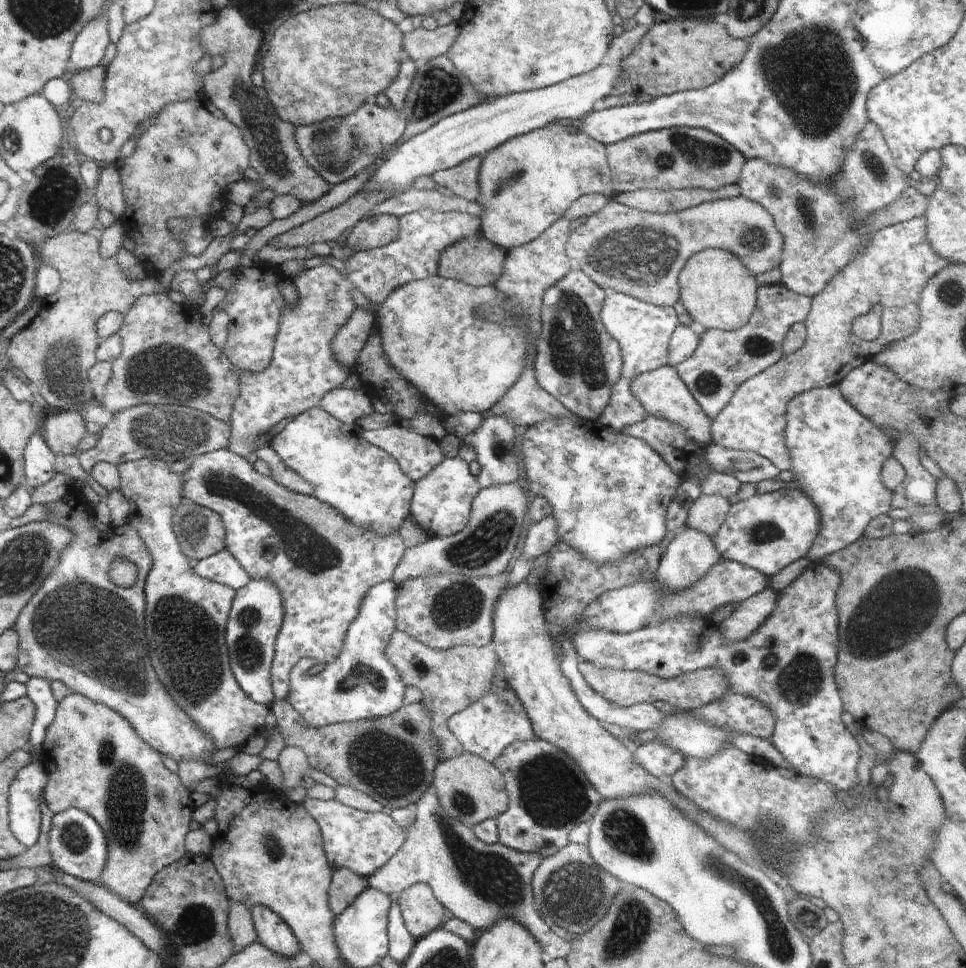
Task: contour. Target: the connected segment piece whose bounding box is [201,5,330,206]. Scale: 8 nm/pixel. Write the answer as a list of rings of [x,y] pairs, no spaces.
[[[228,5],[227,7],[218,10],[219,15],[217,21],[203,30],[201,34],[202,42],[207,48],[206,57],[211,58],[216,54],[224,54],[226,63],[218,68],[218,70],[211,71],[205,76],[204,97],[216,107],[224,116],[241,130],[244,142],[250,149],[250,164],[262,178],[262,182],[254,182],[246,178],[236,181],[229,186],[228,202],[238,204],[238,206],[247,205],[249,200],[254,195],[254,190],[270,189],[278,195],[291,194],[298,197],[303,204],[314,202],[321,196],[328,193],[330,190],[329,184],[322,178],[322,175],[308,164],[304,155],[299,149],[297,140],[295,139],[295,126],[293,124],[284,122],[277,114],[272,102],[268,98],[265,88],[257,87],[252,83],[252,72],[259,66],[258,48],[262,44],[263,31],[252,28],[242,17],[242,14],[236,7]]]

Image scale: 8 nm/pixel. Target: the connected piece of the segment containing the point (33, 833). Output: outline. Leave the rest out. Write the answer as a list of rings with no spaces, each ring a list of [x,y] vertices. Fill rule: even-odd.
[[[36,759],[17,773],[10,786],[10,827],[27,848],[36,843],[40,834],[40,796],[48,781],[46,766]]]

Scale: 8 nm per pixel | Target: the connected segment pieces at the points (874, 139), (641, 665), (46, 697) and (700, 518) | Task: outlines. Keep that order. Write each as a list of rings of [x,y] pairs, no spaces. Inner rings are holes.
[[[870,121],[862,127],[854,144],[844,153],[843,163],[835,177],[827,181],[815,183],[808,177],[797,175],[792,169],[773,165],[761,158],[753,158],[744,163],[736,185],[740,186],[739,196],[760,203],[772,215],[775,227],[784,237],[785,246],[779,264],[782,284],[796,294],[812,298],[826,288],[834,275],[862,255],[869,246],[869,241],[879,231],[863,221],[894,205],[912,184],[909,175],[895,165],[882,131]]]
[[[811,561],[802,575],[777,592],[774,610],[759,628],[739,641],[725,639],[710,618],[692,613],[682,613],[655,627],[629,633],[580,629],[569,635],[578,657],[598,668],[639,670],[665,679],[677,679],[681,674],[694,673],[698,669],[720,669],[728,692],[756,699],[768,709],[775,722],[769,741],[800,775],[825,780],[838,790],[850,790],[859,782],[856,766],[860,762],[860,745],[840,720],[843,702],[834,674],[839,652],[839,616],[835,602],[840,583],[837,570],[820,561]]]
[[[30,677],[25,684],[27,697],[35,704],[35,719],[30,729],[29,746],[40,754],[48,728],[55,719],[59,701],[53,695],[50,683],[40,677]]]
[[[700,493],[689,508],[685,526],[704,533],[712,540],[730,507],[728,499],[723,496]]]

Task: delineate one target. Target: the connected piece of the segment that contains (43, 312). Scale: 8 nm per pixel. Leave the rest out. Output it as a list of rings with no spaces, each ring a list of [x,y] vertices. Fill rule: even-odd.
[[[70,229],[68,231],[64,231],[59,235],[50,237],[48,240],[45,240],[45,243],[38,248],[38,252],[41,254],[42,264],[49,264],[56,268],[58,272],[60,272],[61,276],[61,285],[59,289],[54,292],[54,294],[44,297],[43,303],[41,305],[41,310],[34,316],[33,320],[20,332],[20,334],[16,334],[14,338],[11,339],[9,347],[7,349],[7,356],[12,362],[13,366],[20,369],[20,372],[28,378],[28,383],[30,386],[34,388],[34,391],[37,395],[40,395],[40,401],[48,406],[52,406],[56,410],[62,411],[74,411],[74,406],[81,408],[85,405],[88,405],[88,368],[90,366],[94,366],[96,364],[96,356],[94,356],[94,352],[97,352],[100,346],[100,338],[98,335],[98,322],[99,318],[103,317],[104,314],[110,311],[116,311],[119,313],[127,313],[131,306],[141,297],[144,295],[151,295],[151,294],[166,294],[168,295],[170,290],[169,288],[165,288],[160,284],[158,281],[158,276],[151,276],[149,275],[146,279],[139,281],[139,282],[130,282],[128,278],[124,276],[122,270],[120,270],[120,266],[118,266],[117,258],[114,257],[104,257],[102,255],[102,251],[100,250],[100,242],[97,235],[97,232],[88,232],[88,233],[81,233],[78,230]]]

